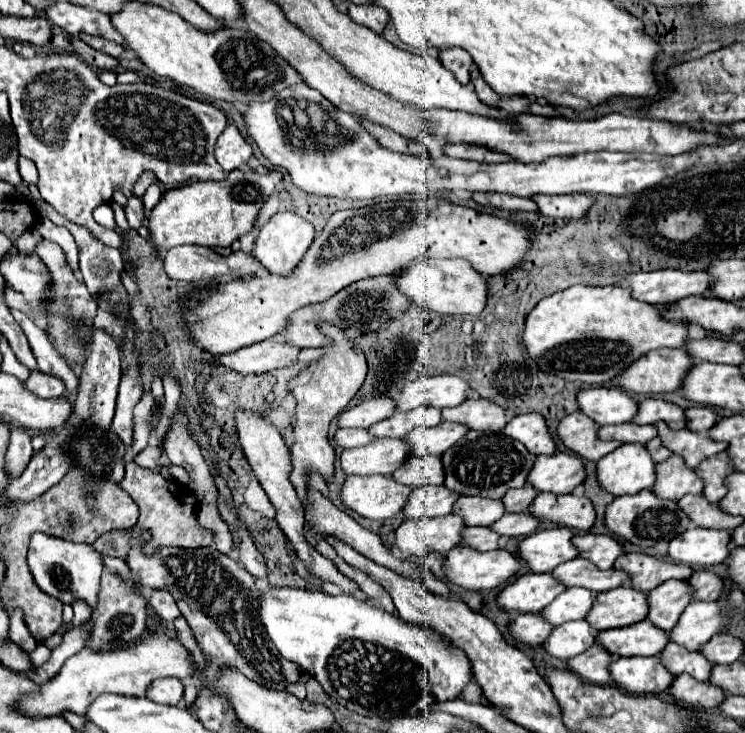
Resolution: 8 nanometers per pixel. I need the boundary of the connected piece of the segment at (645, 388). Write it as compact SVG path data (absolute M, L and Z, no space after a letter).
M683 347L655 349L653 353L639 357L635 365L629 365L629 369L625 369L625 373L615 377L611 383L629 393L677 391L691 365L693 359Z

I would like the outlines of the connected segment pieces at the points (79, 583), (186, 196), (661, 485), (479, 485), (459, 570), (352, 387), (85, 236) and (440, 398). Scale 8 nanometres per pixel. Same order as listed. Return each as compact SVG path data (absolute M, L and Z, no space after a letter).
M35 533L31 539L31 547L29 547L29 569L31 569L33 581L37 583L37 587L43 593L47 593L67 605L73 605L77 599L83 599L91 609L97 607L97 589L99 589L101 571L103 571L103 559L91 545L77 545L71 541L61 541L61 539L49 537L45 533Z
M231 171L223 181L195 181L167 191L155 209L147 215L149 241L155 251L167 251L175 245L203 245L203 247L229 247L235 239L249 233L257 219L263 201L281 183L281 173L255 173Z
M671 455L663 463L657 463L657 477L653 485L653 493L661 499L679 501L687 493L701 493L703 481L697 477L695 469L683 465L679 455Z
M469 431L461 441L457 441L441 455L441 461L445 473L443 485L449 491L457 495L479 495L499 499L505 495L507 489L523 487L527 483L527 473L535 457L525 449L525 445L505 437L503 433Z
M457 545L453 547L447 555L445 555L445 563L443 563L443 573L447 577L447 581L469 589L469 591L491 591L495 587L501 587L509 581L509 577L513 577L519 569L519 557L505 551L505 549L495 549L495 551L487 551L487 553L479 553L471 547L463 547Z
M321 323L319 329L331 339L331 343L325 349L325 353L315 361L313 371L309 375L309 381L305 385L295 385L291 389L295 397L295 441L291 445L291 483L299 495L299 499L305 503L307 501L307 479L309 479L309 469L317 469L325 479L333 475L333 463L335 463L335 451L329 443L327 431L331 419L339 415L347 407L347 403L355 397L359 387L365 381L367 375L367 363L365 355L361 349L355 347L353 339L345 335L339 327L331 323Z
M35 199L35 201L33 201L33 207L35 207L35 211L37 211L39 217L51 219L55 225L61 225L61 227L69 229L69 233L73 235L73 239L75 239L75 243L77 243L77 247L79 247L79 265L81 265L83 281L85 281L89 293L93 295L93 299L97 299L99 291L103 291L103 289L113 289L113 287L121 285L123 255L121 255L119 249L111 249L111 247L107 247L107 245L101 245L101 241L97 241L97 239L89 233L89 229L85 229L85 227L81 227L81 225L75 225L73 221L61 217L61 213L57 213L57 211L55 211L49 203L45 203L43 199Z
M437 375L437 377L419 377L407 383L397 399L397 411L409 411L417 407L455 407L465 401L469 383L457 375Z

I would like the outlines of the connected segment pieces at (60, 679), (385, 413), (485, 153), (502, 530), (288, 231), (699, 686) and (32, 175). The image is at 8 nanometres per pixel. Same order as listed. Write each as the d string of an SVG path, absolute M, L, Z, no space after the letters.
M147 635L125 647L107 647L107 649L89 649L83 647L77 655L69 657L59 675L49 683L41 685L39 693L29 693L19 701L19 709L31 717L51 717L61 715L65 709L85 715L89 705L101 693L115 693L127 697L145 697L145 691L151 681L159 677L187 679L193 677L193 661L189 661L189 649L179 641L179 637L169 635Z
M375 397L369 401L359 403L353 409L343 411L337 417L337 427L357 427L357 429L367 429L373 423L387 419L395 411L395 401L391 397Z
M451 143L445 147L445 155L457 157L457 159L467 159L467 161L479 161L479 163L503 163L509 161L509 155L491 151L487 147L479 147L473 143Z
M505 513L501 521L495 521L491 525L491 529L497 535L505 535L505 537L527 537L535 533L537 527L539 527L539 521L529 513Z
M279 211L277 215L273 215L267 223L259 225L259 235L255 237L253 243L253 255L261 261L261 265L265 265L271 273L279 273L279 275L287 275L293 271L293 267L301 261L301 257L305 255L305 249L309 249L309 245L315 239L315 231L313 225L309 221L305 221L301 215L293 213L293 211Z
M685 673L673 677L673 685L669 685L667 691L677 701L683 701L689 707L703 707L703 709L713 709L725 699L723 689L711 683L699 683Z
M19 157L19 173L25 183L37 183L37 169L27 157Z

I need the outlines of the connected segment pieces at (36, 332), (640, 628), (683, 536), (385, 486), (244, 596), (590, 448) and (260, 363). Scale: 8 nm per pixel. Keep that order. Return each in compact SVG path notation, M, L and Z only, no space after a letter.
M13 311L11 315L13 315L15 321L21 325L23 333L25 333L25 337L27 337L27 341L29 341L29 347L33 349L33 355L35 355L35 359L37 359L39 369L41 369L43 373L49 373L49 375L55 375L55 377L63 379L65 385L67 385L65 397L67 397L67 399L73 399L73 397L75 397L73 391L77 389L79 379L77 379L77 375L71 371L71 367L57 355L53 343L47 339L47 333L45 333L43 329L39 329L25 313Z
M647 619L621 629L609 629L597 633L597 645L605 647L613 657L651 657L659 655L669 643L669 635L657 629Z
M693 527L685 533L679 533L673 541L669 541L667 555L675 563L689 565L691 569L705 569L727 559L729 541L729 531L709 531Z
M351 475L343 483L339 499L357 515L373 521L383 521L397 515L409 495L411 487L395 483L389 475Z
M145 535L141 539L133 539L133 547L131 547L127 565L133 571L133 575L137 575L141 579L141 583L145 587L167 589L175 597L175 601L181 609L181 615L187 619L187 623L197 639L201 653L205 653L205 661L209 661L209 673L213 673L213 669L217 665L233 665L245 677L257 681L259 685L265 685L267 689L285 689L287 685L297 683L299 679L301 679L301 683L309 681L309 675L305 677L303 671L299 673L299 665L293 665L293 661L285 661L281 657L281 653L277 653L277 647L273 645L273 641L269 641L269 637L261 625L261 619L257 617L259 591L255 587L255 577L251 573L247 573L247 569L243 569L243 565L239 567L237 561L219 553L215 547L207 547L207 549L167 547L167 549L157 551L155 555L147 557L141 551L143 539L145 539Z
M571 413L563 417L561 423L557 425L559 441L581 459L593 463L597 463L601 457L605 457L607 453L621 445L619 441L599 441L597 431L599 427L583 413Z
M265 339L261 343L253 343L233 353L221 355L217 363L241 375L259 375L259 373L267 373L279 367L293 365L297 361L297 355L299 355L299 349L283 341Z

